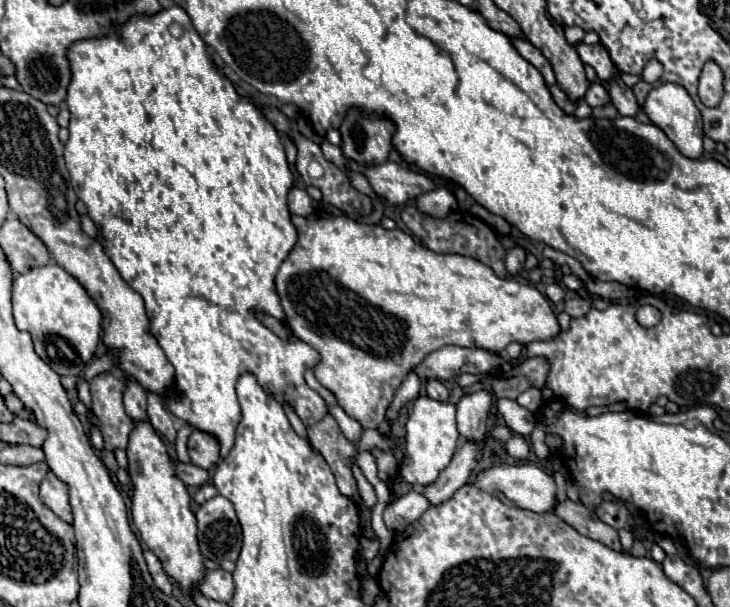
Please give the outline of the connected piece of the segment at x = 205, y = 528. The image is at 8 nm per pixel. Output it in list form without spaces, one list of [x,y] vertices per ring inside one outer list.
[[[217,494],[197,508],[195,518],[199,524],[201,554],[213,562],[235,562],[241,550],[241,526],[233,504]]]

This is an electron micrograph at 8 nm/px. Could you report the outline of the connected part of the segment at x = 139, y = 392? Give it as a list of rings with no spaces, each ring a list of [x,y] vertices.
[[[127,378],[127,390],[125,390],[125,410],[131,416],[133,422],[147,422],[147,394],[145,390],[131,378]]]

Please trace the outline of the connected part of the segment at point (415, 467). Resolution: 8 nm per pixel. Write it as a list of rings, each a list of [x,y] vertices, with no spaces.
[[[419,396],[413,404],[413,410],[409,414],[409,420],[405,424],[407,436],[405,436],[405,458],[401,462],[399,480],[409,484],[421,484],[429,486],[437,480],[439,472],[451,462],[451,456],[455,454],[459,432],[455,424],[455,404],[451,402],[437,402],[429,396]]]

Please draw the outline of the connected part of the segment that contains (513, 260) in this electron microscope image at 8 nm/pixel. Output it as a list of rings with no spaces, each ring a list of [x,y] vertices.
[[[513,248],[507,252],[507,258],[505,258],[505,266],[509,270],[509,274],[517,274],[523,270],[525,266],[525,250],[523,248]]]

